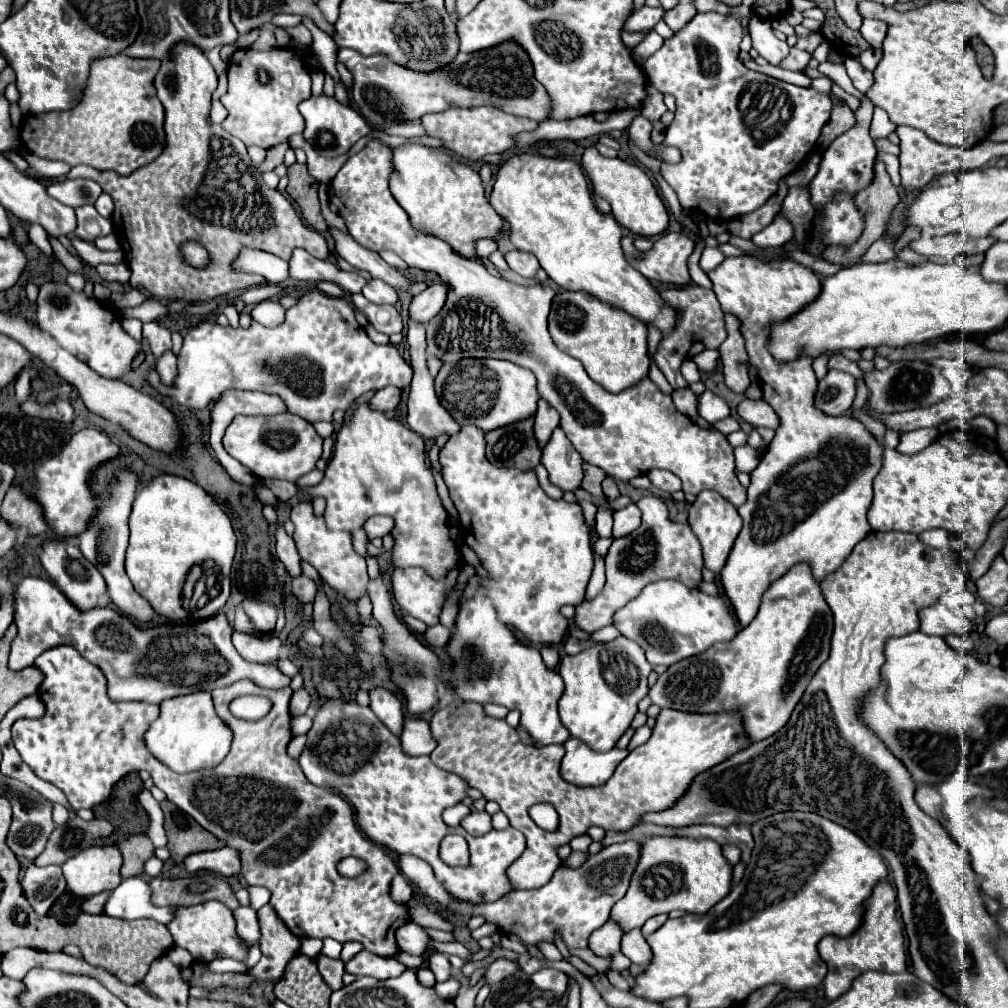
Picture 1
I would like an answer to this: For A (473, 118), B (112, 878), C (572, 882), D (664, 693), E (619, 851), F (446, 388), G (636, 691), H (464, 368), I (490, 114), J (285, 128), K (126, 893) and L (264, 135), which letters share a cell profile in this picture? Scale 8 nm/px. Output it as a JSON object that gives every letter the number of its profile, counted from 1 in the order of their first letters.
{"A":1,"B":2,"C":3,"D":4,"E":3,"F":5,"G":6,"H":5,"I":1,"J":7,"K":8,"L":7}

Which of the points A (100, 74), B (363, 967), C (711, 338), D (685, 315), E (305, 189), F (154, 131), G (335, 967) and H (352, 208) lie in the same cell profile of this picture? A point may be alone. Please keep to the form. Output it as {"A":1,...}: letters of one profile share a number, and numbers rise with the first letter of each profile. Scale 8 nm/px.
{"A":1,"B":2,"C":3,"D":3,"E":4,"F":1,"G":5,"H":6}

